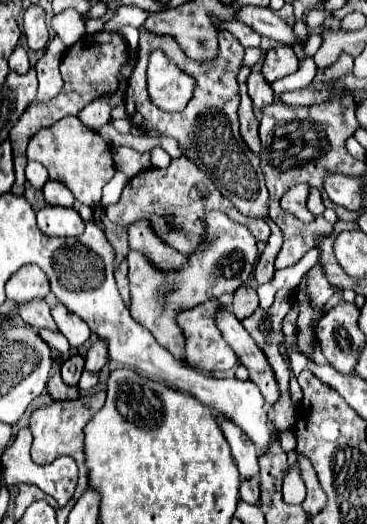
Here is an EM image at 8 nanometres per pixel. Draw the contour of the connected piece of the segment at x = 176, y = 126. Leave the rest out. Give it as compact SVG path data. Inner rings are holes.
M139 28L139 32L141 32L141 40L139 40L139 58L137 58L137 64L135 64L135 70L133 70L133 74L131 74L131 78L129 78L129 86L127 86L127 92L125 92L125 108L127 108L127 114L129 114L129 120L131 120L131 116L141 116L141 124L145 126L145 128L149 128L151 130L151 134L153 136L171 136L171 138L175 138L177 142L179 142L179 146L181 146L181 150L185 152L185 156L187 158L191 158L201 170L203 168L207 168L207 174L209 174L209 178L213 178L213 184L219 188L219 192L227 198L227 200L231 200L237 208L239 208L239 212L243 212L245 216L253 216L253 218L263 218L263 220L269 220L269 194L267 194L267 186L265 186L265 176L263 176L263 172L261 172L261 164L259 164L259 156L255 156L255 154L251 154L251 150L247 148L247 144L243 142L243 138L239 136L239 120L237 120L237 106L239 106L239 88L237 88L237 74L239 74L239 66L241 66L241 60L243 60L243 46L239 44L239 40L231 34L231 32L227 32L227 30L219 30L219 52L217 52L217 56L215 56L215 60L205 60L205 62L197 62L197 60L191 60L191 58L187 58L185 56L185 52L175 44L175 38L173 36L155 36L155 32L147 32L147 28ZM155 48L163 48L165 50L165 54L167 56L171 56L171 60L179 66L179 68L183 68L185 72L189 72L195 80L197 80L197 88L195 88L195 92L193 92L193 98L189 100L189 104L187 104L187 108L183 110L183 112L165 112L165 110L159 110L155 104L151 104L151 98L147 96L147 56L149 56L149 52L151 50L155 50Z

